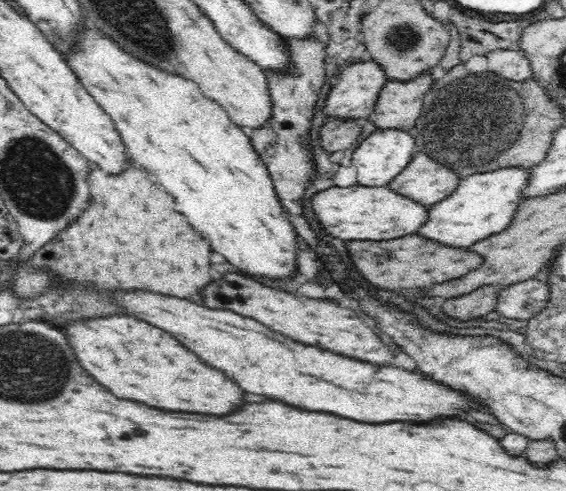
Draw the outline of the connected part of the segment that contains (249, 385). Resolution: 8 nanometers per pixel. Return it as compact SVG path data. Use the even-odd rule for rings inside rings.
M151 292L117 294L117 298L127 312L181 340L181 344L193 350L205 364L219 368L243 390L285 404L305 410L323 410L359 422L425 422L433 418L455 418L461 410L482 409L481 403L467 391L455 390L444 382L429 378L429 374L421 374L421 369L409 370L409 366L397 366L397 362L373 366L373 362L345 358L345 354L335 354L317 346L305 346L231 310L207 308Z

